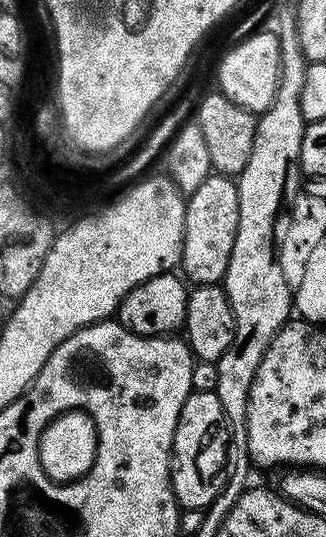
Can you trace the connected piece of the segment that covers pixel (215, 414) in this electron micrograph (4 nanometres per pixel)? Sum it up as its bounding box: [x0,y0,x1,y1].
[173,390,229,510]

